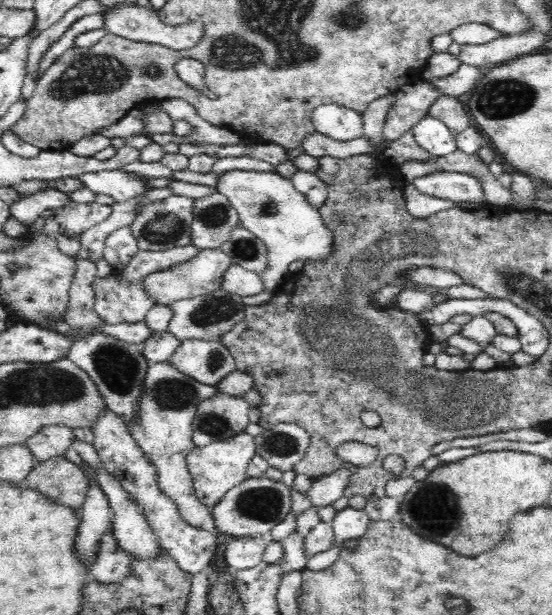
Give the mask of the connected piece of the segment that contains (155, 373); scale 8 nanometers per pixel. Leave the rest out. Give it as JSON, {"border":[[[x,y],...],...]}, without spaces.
{"border":[[[169,360],[150,363],[145,382],[139,404],[139,417],[135,425],[129,428],[130,434],[140,448],[143,448],[146,458],[156,466],[160,488],[175,500],[185,521],[196,528],[214,533],[217,526],[212,509],[202,504],[196,496],[187,456],[195,447],[192,420],[198,403],[214,397],[218,390],[216,386],[203,384],[180,372]]]}

